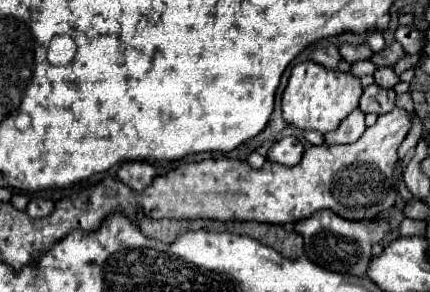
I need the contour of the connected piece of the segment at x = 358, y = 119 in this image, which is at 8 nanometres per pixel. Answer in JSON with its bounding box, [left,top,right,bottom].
[325,109,365,145]

